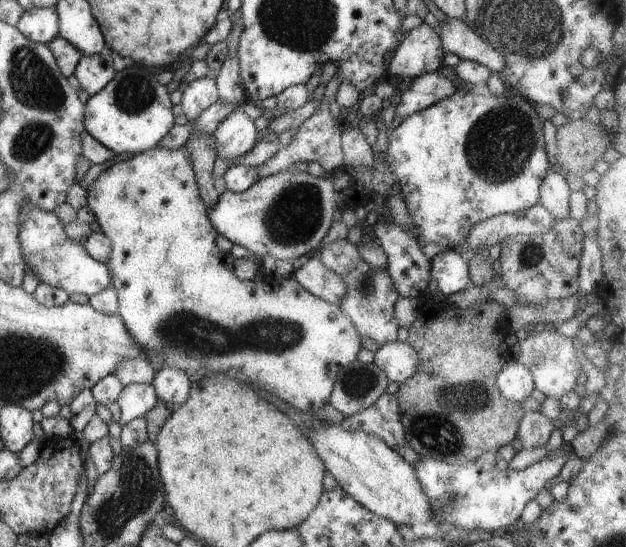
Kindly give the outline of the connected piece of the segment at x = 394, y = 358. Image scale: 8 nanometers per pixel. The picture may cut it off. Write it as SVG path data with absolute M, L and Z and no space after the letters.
M399 340L381 345L373 362L384 371L389 381L404 383L416 373L419 355L407 341Z

